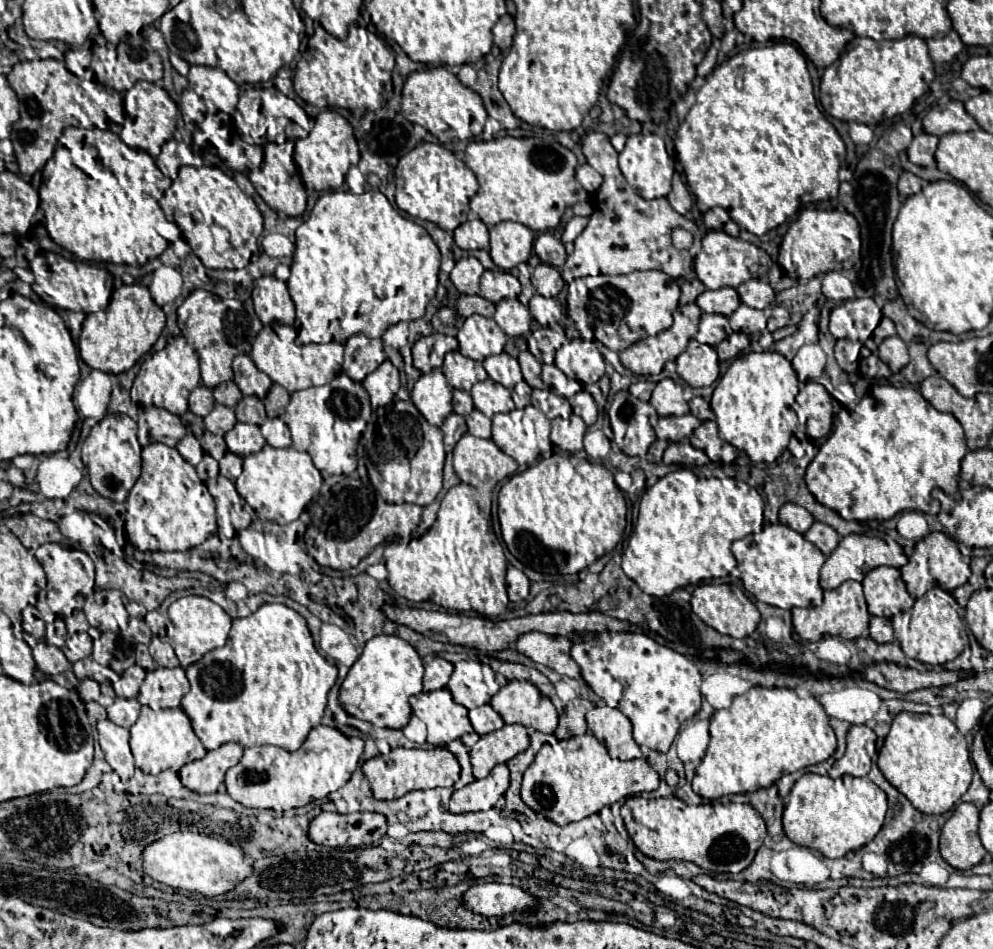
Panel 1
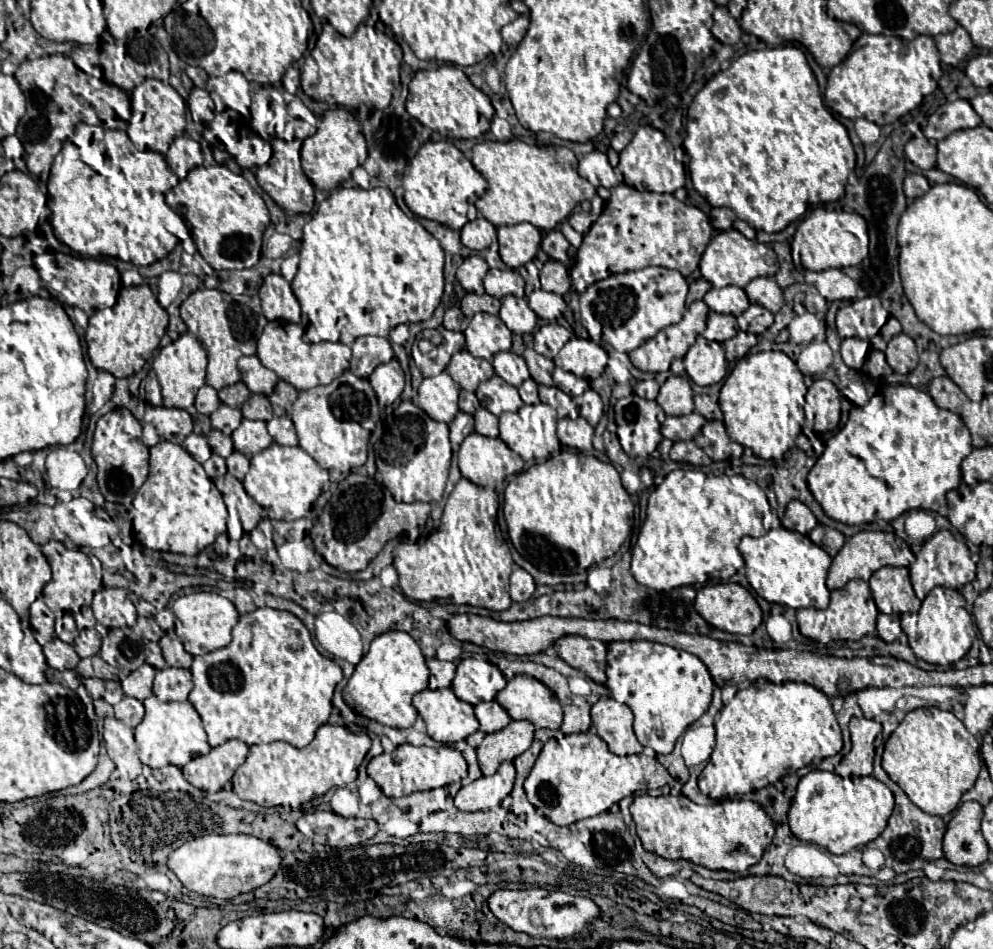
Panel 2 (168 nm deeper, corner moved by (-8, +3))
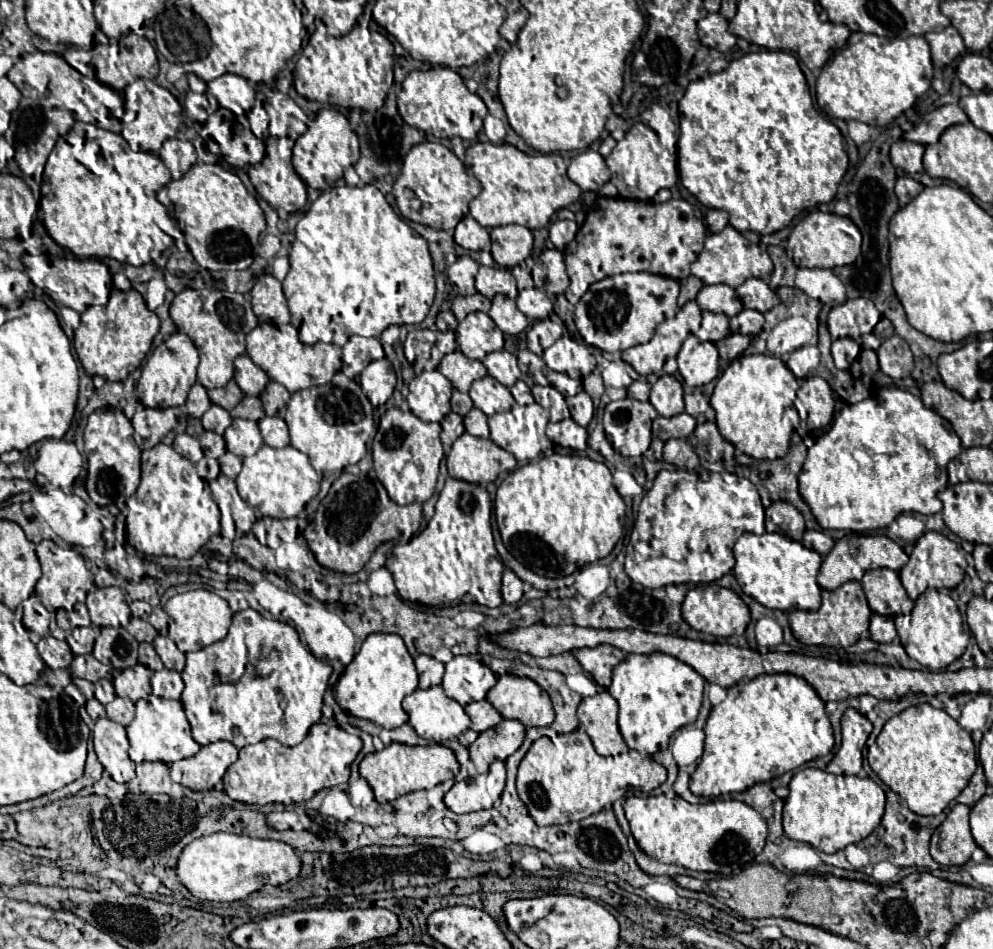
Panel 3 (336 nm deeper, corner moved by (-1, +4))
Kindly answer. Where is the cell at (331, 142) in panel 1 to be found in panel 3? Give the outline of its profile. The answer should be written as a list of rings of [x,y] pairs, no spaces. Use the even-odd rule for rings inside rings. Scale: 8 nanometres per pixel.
[[[325,107],[317,113],[317,117],[309,123],[309,129],[295,141],[292,150],[292,165],[305,185],[325,191],[335,185],[343,177],[343,169],[357,163],[360,157],[360,143],[353,133],[345,115],[341,115],[333,107]]]

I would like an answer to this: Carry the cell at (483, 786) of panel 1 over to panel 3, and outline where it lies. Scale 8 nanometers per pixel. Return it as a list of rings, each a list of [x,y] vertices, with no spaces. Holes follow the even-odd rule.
[[[495,761],[487,773],[455,783],[445,793],[445,805],[453,813],[491,809],[505,787],[505,763]]]

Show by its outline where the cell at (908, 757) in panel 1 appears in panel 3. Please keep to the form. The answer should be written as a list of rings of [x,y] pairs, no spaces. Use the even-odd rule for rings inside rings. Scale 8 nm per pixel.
[[[929,703],[909,707],[903,713],[891,717],[883,725],[877,741],[867,750],[867,761],[871,765],[871,769],[917,815],[939,815],[967,787],[971,775],[977,769],[975,745],[971,741],[971,735],[953,717],[949,717],[943,709],[935,709]]]

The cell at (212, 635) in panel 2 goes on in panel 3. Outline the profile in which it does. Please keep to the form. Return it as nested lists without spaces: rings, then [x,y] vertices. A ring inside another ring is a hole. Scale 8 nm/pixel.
[[[195,589],[195,591],[187,591],[187,593],[171,597],[165,603],[165,611],[172,619],[168,631],[177,631],[175,643],[183,653],[199,651],[215,641],[221,641],[227,635],[227,629],[229,629],[233,617],[227,601],[207,589]]]

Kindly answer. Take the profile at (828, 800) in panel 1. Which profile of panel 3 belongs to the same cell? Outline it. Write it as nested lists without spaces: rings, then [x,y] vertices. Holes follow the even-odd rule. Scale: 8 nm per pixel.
[[[801,769],[789,783],[789,797],[783,807],[783,829],[789,839],[809,843],[817,851],[835,853],[849,843],[865,839],[885,811],[883,789],[868,777],[831,775],[821,769]]]

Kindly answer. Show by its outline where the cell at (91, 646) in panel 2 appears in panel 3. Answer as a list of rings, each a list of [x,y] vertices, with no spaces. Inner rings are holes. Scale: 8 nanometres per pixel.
[[[92,623],[89,626],[72,627],[72,634],[66,640],[74,655],[85,655],[92,652],[99,633],[101,628],[97,628]]]

